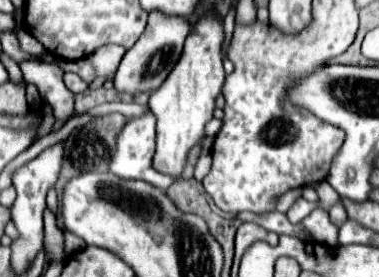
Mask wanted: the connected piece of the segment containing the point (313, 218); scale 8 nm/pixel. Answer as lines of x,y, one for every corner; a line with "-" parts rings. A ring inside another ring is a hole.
319,207
313,209
313,213
307,219
303,219
303,225
311,231
315,241
327,243
327,245
335,245
337,243
337,239
335,239
337,227
329,219
329,213
325,209
319,209

